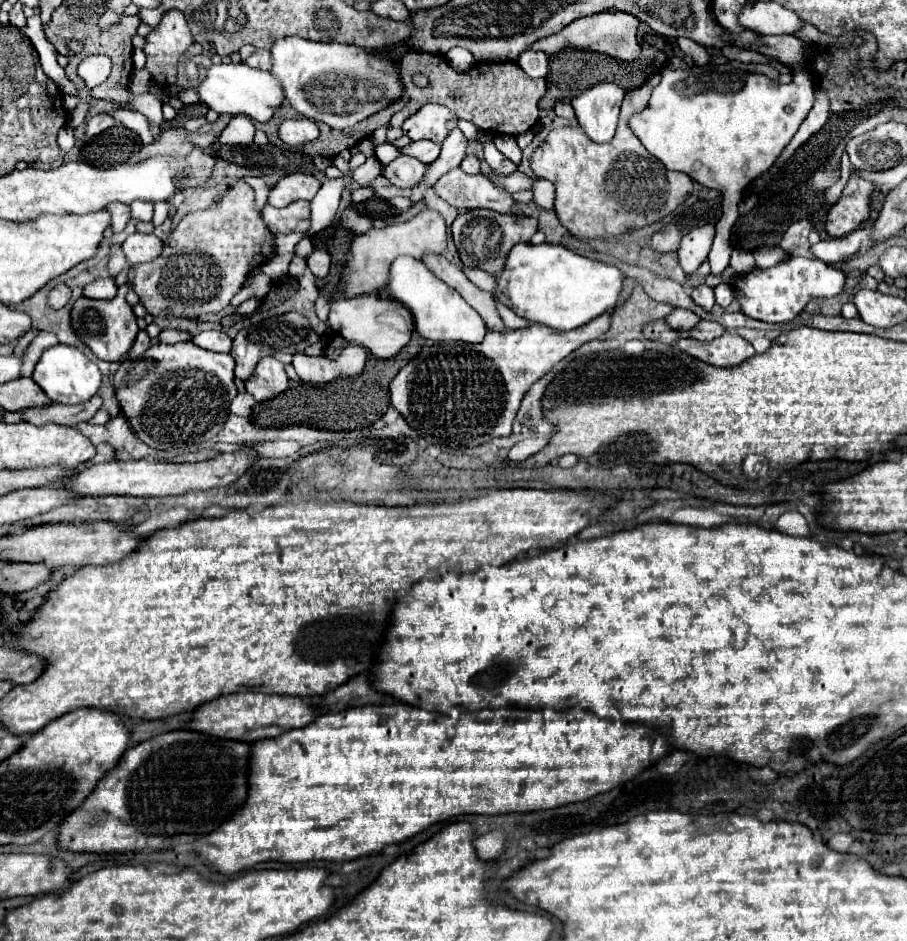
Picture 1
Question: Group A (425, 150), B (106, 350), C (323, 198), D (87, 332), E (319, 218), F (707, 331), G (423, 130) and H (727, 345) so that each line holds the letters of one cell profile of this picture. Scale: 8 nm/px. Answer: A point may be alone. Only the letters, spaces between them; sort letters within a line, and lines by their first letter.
A
B D
C E
F
G
H

